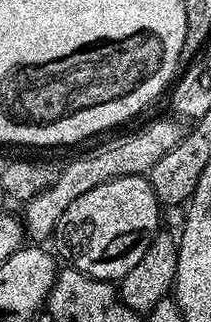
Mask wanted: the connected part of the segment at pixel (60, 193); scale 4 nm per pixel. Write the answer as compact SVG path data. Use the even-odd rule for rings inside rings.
M151 121L141 126L136 133L123 133L120 137L108 136L103 139L108 141L100 140L96 149L89 150L84 157L73 158L64 169L60 168L51 188L33 195L33 199L22 206L21 220L26 236L35 243L46 242L46 237L48 240L54 234L61 215L65 215L65 207L69 207L77 195L85 195L85 191L93 191L93 187L101 187L101 183L109 183L109 179L150 174L157 159L161 159L165 151L173 151L173 147L177 147L183 138L184 126L179 126L180 122L175 121Z

